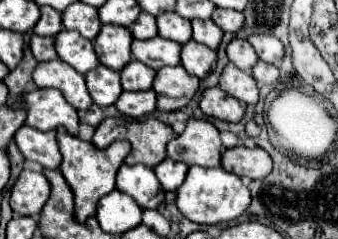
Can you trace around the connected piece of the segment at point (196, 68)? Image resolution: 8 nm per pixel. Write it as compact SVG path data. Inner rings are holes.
M189 41L181 49L181 65L195 77L205 79L217 65L217 53L201 43Z

